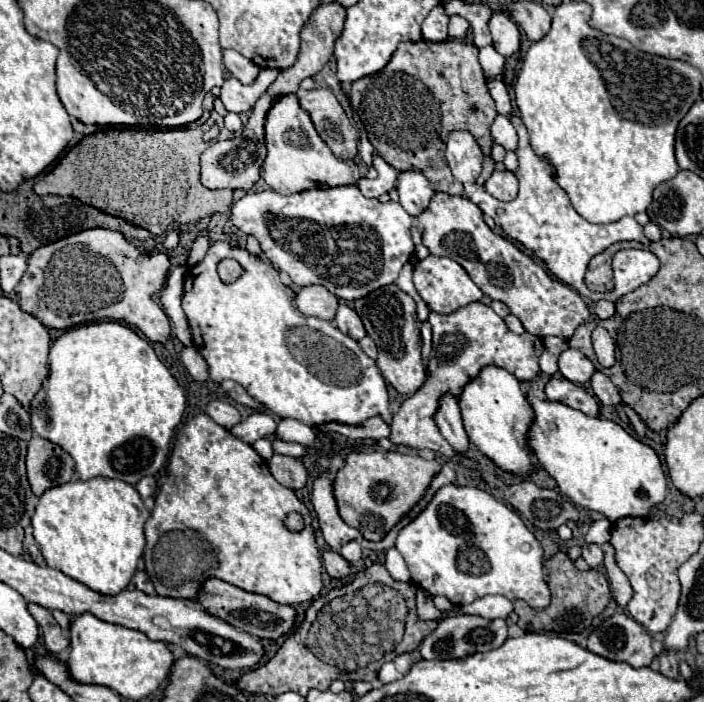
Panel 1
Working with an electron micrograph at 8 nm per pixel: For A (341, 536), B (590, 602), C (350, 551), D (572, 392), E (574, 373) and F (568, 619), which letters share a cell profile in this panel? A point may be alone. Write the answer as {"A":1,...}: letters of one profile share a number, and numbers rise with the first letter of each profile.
{"A":1,"B":2,"C":3,"D":4,"E":5,"F":2}

